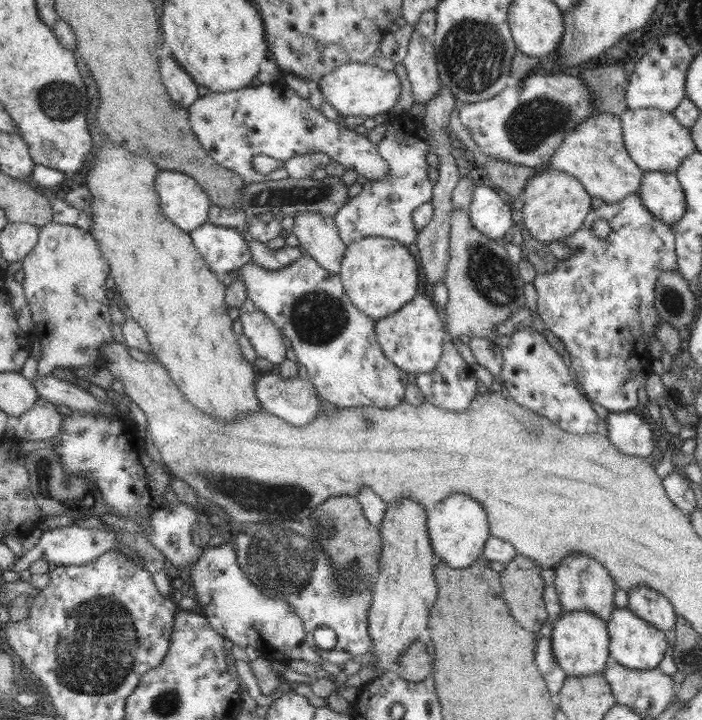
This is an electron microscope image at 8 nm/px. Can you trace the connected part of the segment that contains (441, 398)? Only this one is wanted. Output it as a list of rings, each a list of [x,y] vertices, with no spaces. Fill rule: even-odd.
[[[450,341],[443,344],[440,360],[434,370],[416,374],[416,385],[424,395],[425,402],[446,410],[466,410],[472,402],[472,397],[478,393],[478,381],[473,367],[462,359]]]

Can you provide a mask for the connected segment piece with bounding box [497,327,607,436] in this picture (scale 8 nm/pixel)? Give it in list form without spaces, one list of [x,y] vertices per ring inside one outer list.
[[[533,327],[502,335],[497,345],[503,354],[501,377],[504,393],[516,404],[545,416],[562,430],[574,434],[598,433],[607,436],[606,421],[598,414],[588,398],[578,390],[577,381],[570,375],[571,368]]]

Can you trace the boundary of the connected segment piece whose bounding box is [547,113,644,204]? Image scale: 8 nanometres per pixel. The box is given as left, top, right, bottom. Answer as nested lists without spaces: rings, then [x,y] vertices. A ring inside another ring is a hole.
[[[608,113],[591,116],[566,134],[547,167],[578,179],[590,196],[602,198],[608,204],[621,202],[628,195],[638,193],[644,174],[626,150],[620,117]]]

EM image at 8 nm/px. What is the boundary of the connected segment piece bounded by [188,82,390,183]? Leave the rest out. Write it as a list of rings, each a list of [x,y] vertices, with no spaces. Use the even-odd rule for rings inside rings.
[[[260,82],[256,88],[251,85],[230,92],[211,91],[188,107],[188,112],[192,132],[204,150],[218,164],[239,174],[244,182],[277,181],[289,176],[283,166],[268,174],[258,173],[252,167],[252,158],[258,154],[272,156],[284,164],[294,156],[324,152],[332,161],[346,170],[356,170],[357,176],[364,176],[369,182],[389,174],[388,163],[368,137],[348,129],[343,122],[330,121],[289,87],[276,90],[271,84]]]

